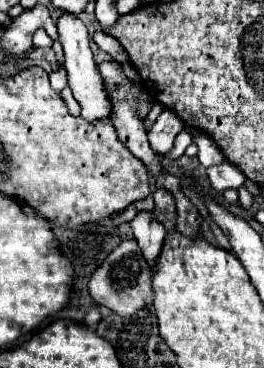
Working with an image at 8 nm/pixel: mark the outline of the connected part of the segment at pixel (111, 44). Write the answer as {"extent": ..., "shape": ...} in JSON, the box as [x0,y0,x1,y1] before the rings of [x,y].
{"extent":[92,32,128,63],"shape":[[[96,32],[92,36],[93,41],[98,45],[100,49],[109,53],[113,60],[120,63],[128,63],[128,54],[124,51],[123,47],[120,45],[117,39],[104,33]]]}

